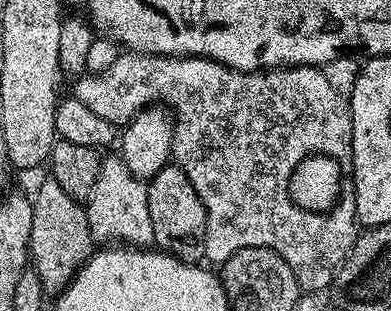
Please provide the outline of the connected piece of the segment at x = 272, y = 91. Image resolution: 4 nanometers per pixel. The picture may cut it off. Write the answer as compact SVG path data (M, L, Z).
M121 52L115 64L105 72L98 74L84 73L76 79L77 82L71 90L72 97L83 100L91 112L96 112L103 116L111 125L121 128L125 123L130 122L137 111L144 110L145 107L160 104L168 108L173 115L173 157L172 161L181 167L183 172L187 172L187 180L191 180L191 188L199 192L199 200L203 200L203 208L207 212L207 236L205 237L205 258L208 261L224 264L235 252L243 248L267 248L273 250L295 272L297 283L305 292L328 291L333 285L333 277L345 262L345 258L351 252L354 242L357 240L359 226L357 223L357 213L355 212L355 188L345 190L343 202L339 196L333 196L333 200L323 206L323 208L309 208L301 204L295 194L293 194L293 178L299 172L299 168L315 158L341 158L347 164L353 164L353 113L349 111L349 99L344 94L335 92L331 84L327 81L324 69L316 66L282 66L272 70L236 70L230 66L211 60L210 58L172 58L166 54L135 54L132 52Z

